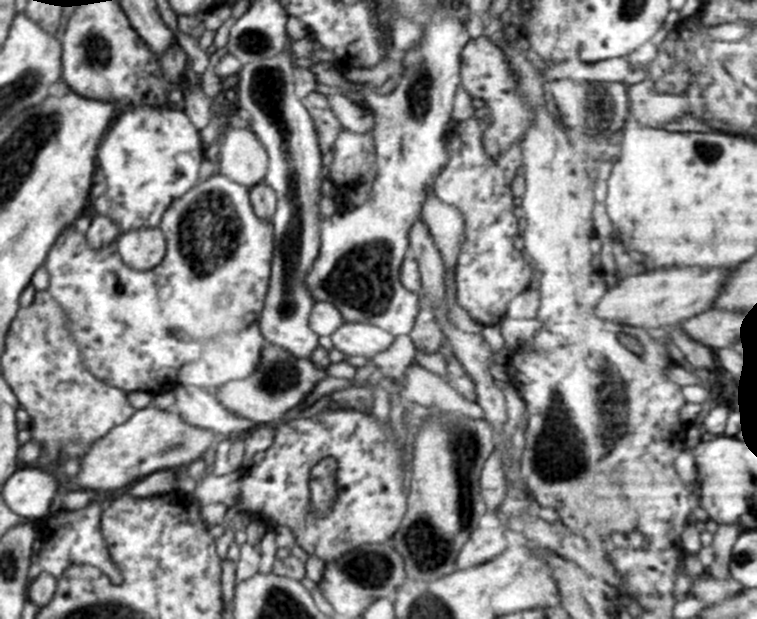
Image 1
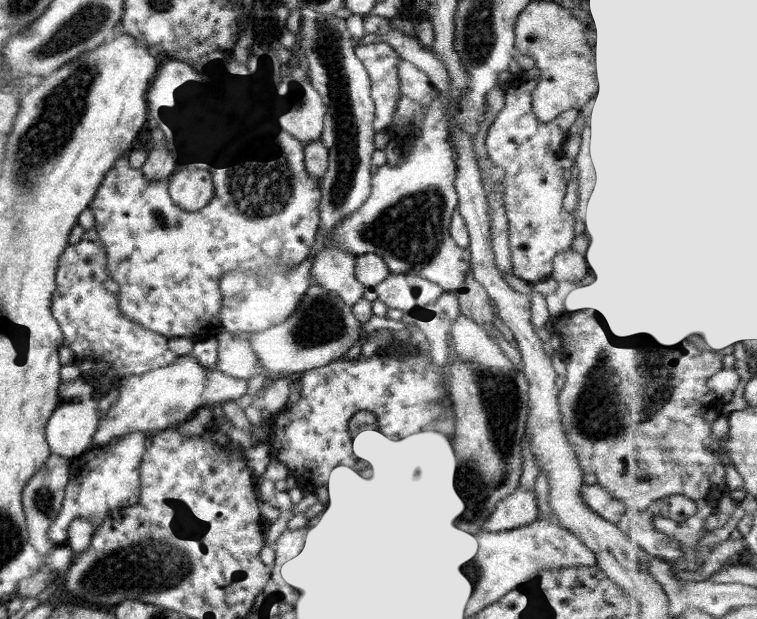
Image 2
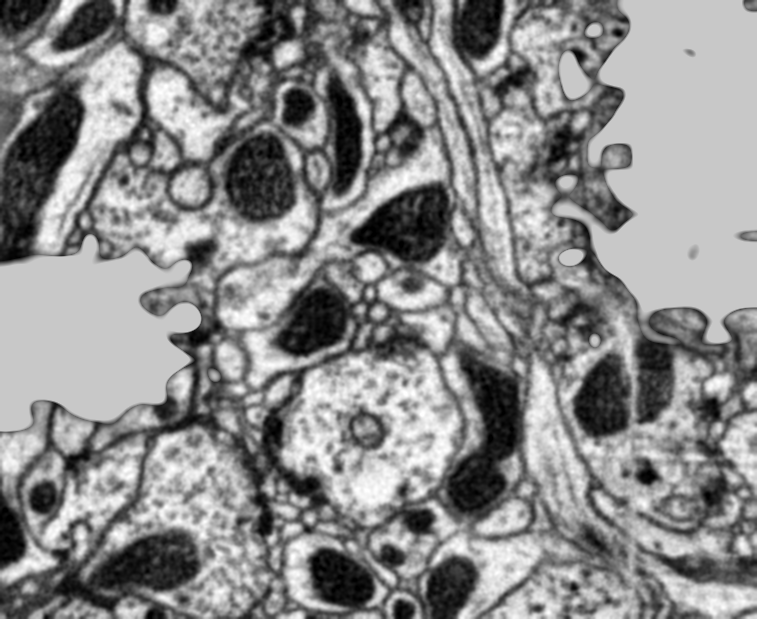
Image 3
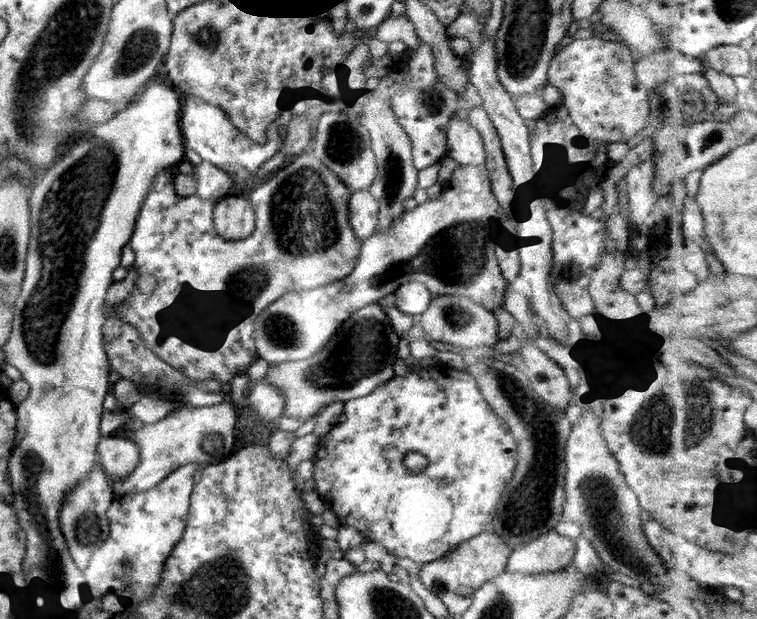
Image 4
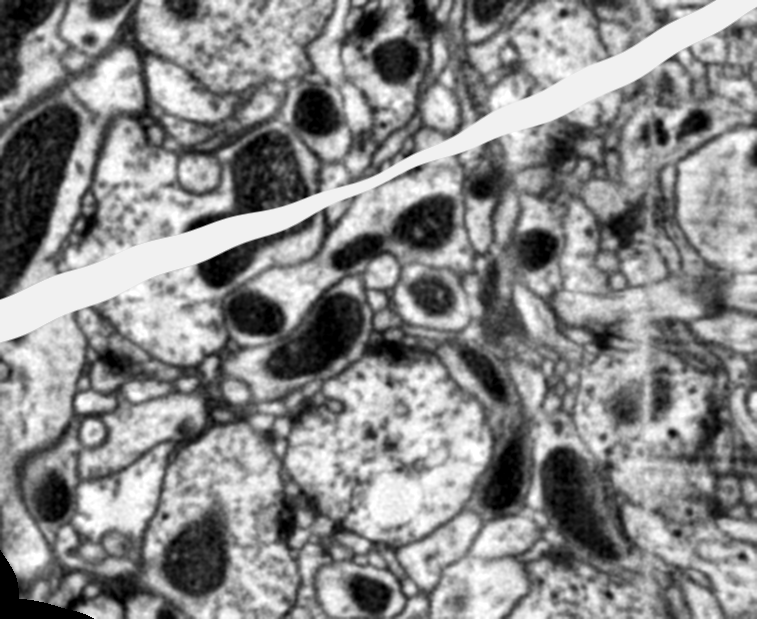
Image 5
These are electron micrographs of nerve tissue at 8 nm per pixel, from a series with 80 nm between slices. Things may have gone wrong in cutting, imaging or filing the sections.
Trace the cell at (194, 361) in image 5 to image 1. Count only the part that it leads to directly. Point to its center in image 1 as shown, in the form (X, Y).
(125, 321)

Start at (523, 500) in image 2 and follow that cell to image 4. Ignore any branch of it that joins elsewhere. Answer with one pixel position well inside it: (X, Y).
(554, 551)

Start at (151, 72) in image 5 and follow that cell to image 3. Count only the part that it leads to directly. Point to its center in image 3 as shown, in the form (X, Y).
(170, 98)

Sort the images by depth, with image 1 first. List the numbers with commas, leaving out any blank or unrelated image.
1, 2, 3, 4, 5

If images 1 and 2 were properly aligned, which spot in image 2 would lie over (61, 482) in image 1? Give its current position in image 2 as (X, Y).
(101, 421)

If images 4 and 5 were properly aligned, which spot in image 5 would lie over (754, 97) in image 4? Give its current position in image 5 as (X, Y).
(731, 84)

